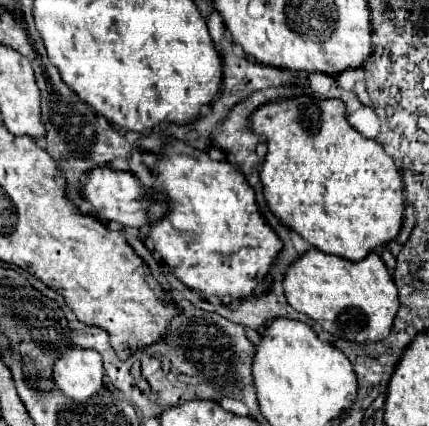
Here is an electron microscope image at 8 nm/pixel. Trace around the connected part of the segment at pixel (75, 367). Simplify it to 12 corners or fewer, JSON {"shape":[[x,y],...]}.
{"shape":[[70,347],[56,357],[56,387],[86,401],[104,383],[102,357]]}

